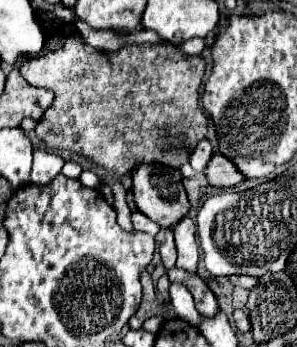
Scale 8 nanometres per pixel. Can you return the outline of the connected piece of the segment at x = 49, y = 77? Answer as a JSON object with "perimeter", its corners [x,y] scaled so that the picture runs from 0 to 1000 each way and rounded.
{"perimeter":[[[239,95],[199,141],[84,170],[64,205],[104,245],[158,251],[185,268],[178,303],[125,349],[125,395],[172,429],[226,429],[279,447],[300,470],[387,510],[434,504],[461,476],[515,470],[609,487],[636,470],[636,447],[670,401],[697,389],[697,337],[670,308],[670,239],[690,210],[690,176],[677,164],[623,164],[596,135],[448,130],[387,153],[340,153],[300,135],[273,95]]]}

